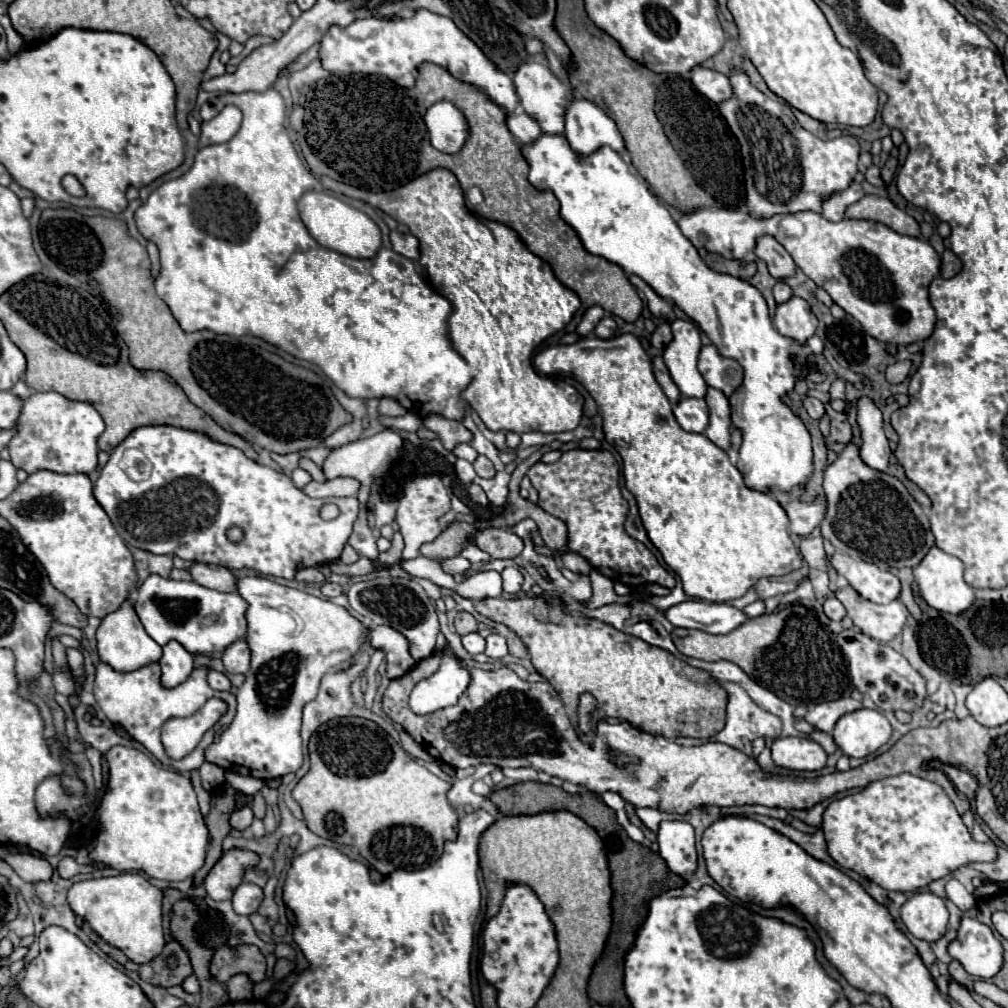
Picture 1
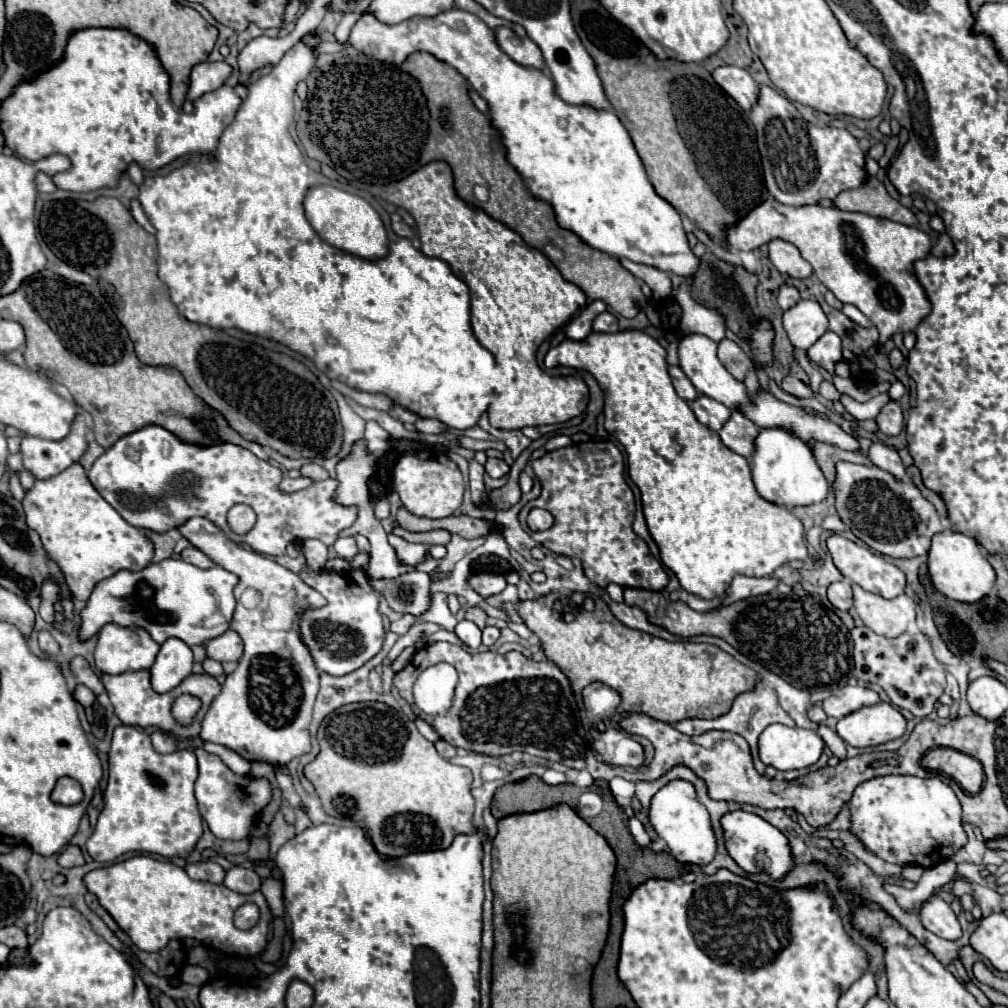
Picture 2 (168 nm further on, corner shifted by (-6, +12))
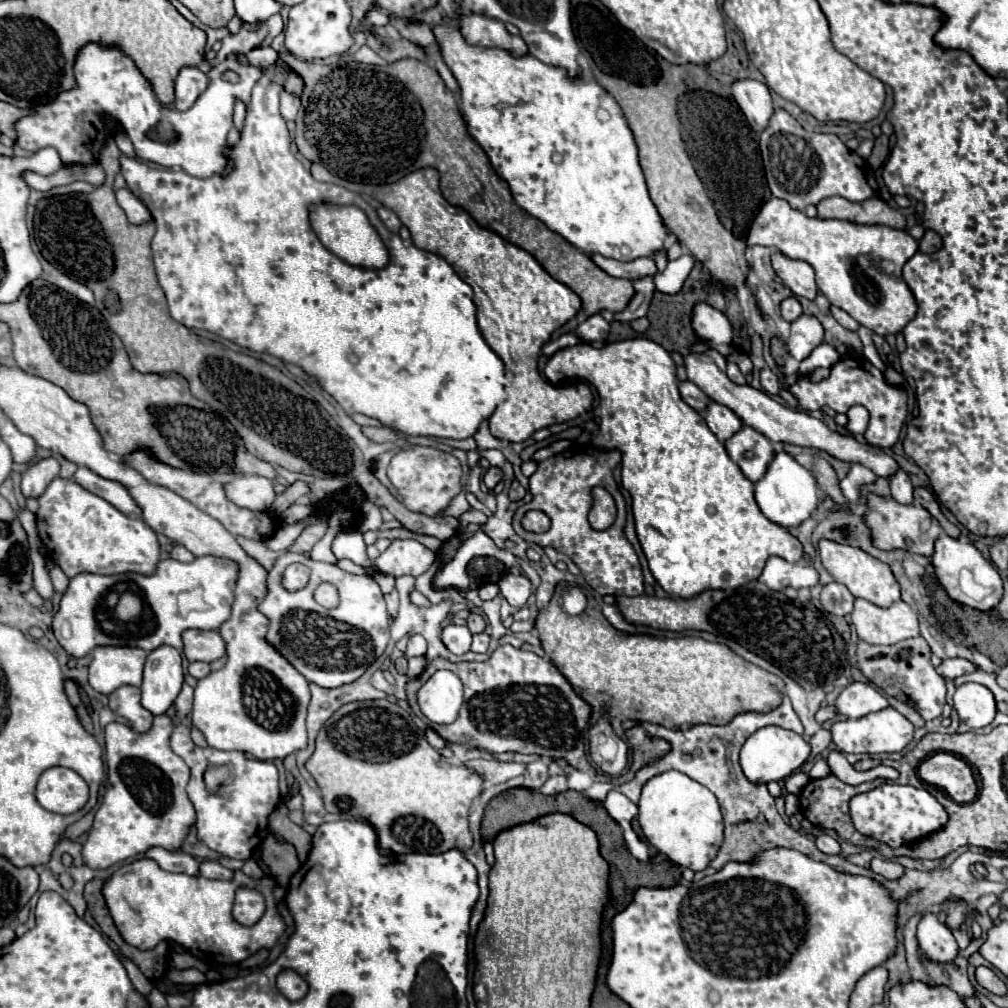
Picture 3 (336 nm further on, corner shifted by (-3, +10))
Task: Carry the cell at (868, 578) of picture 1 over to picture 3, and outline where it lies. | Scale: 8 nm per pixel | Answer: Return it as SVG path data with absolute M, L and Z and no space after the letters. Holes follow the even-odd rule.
M822 539L818 543L818 551L820 551L822 565L826 567L826 571L834 577L836 583L846 585L854 597L868 599L870 603L874 603L878 607L890 607L894 601L900 599L900 585L898 585L890 565L874 559L872 555L868 555L866 551L862 551L858 547L852 547L848 543L836 543L830 539Z

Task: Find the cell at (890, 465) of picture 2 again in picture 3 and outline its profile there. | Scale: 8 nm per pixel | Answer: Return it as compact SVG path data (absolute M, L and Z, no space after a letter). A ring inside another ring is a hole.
M896 471L894 475L890 475L888 483L890 483L890 495L898 503L912 503L912 489L914 487L904 471Z

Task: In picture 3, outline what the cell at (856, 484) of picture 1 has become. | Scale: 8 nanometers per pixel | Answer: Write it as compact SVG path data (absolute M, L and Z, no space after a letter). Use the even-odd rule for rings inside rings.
M868 493L868 497L866 497L864 523L870 529L872 545L876 549L882 549L882 551L904 549L908 553L916 553L916 555L924 555L924 557L930 557L934 553L934 541L942 533L940 523L924 507L902 505L892 497L884 497L884 495L876 495L876 493Z

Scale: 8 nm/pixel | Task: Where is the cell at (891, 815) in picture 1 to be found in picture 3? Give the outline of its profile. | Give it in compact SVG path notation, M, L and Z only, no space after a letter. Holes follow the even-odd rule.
M890 781L878 785L868 793L854 795L850 799L850 811L852 811L852 823L862 835L886 843L888 847L912 845L940 831L948 823L948 813L928 789L898 785Z

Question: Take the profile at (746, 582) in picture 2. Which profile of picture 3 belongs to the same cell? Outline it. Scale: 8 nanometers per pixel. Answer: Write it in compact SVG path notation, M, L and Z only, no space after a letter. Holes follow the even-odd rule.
M770 557L758 581L766 587L772 587L772 591L784 591L786 587L800 589L816 585L818 573L812 565L806 563L790 563L780 557Z

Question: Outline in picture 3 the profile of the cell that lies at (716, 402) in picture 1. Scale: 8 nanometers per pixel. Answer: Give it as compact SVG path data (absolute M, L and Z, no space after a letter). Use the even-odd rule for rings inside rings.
M744 425L736 435L726 439L724 447L730 459L754 483L764 475L768 463L774 457L774 447L770 439L766 439L762 433L758 433L748 425Z

